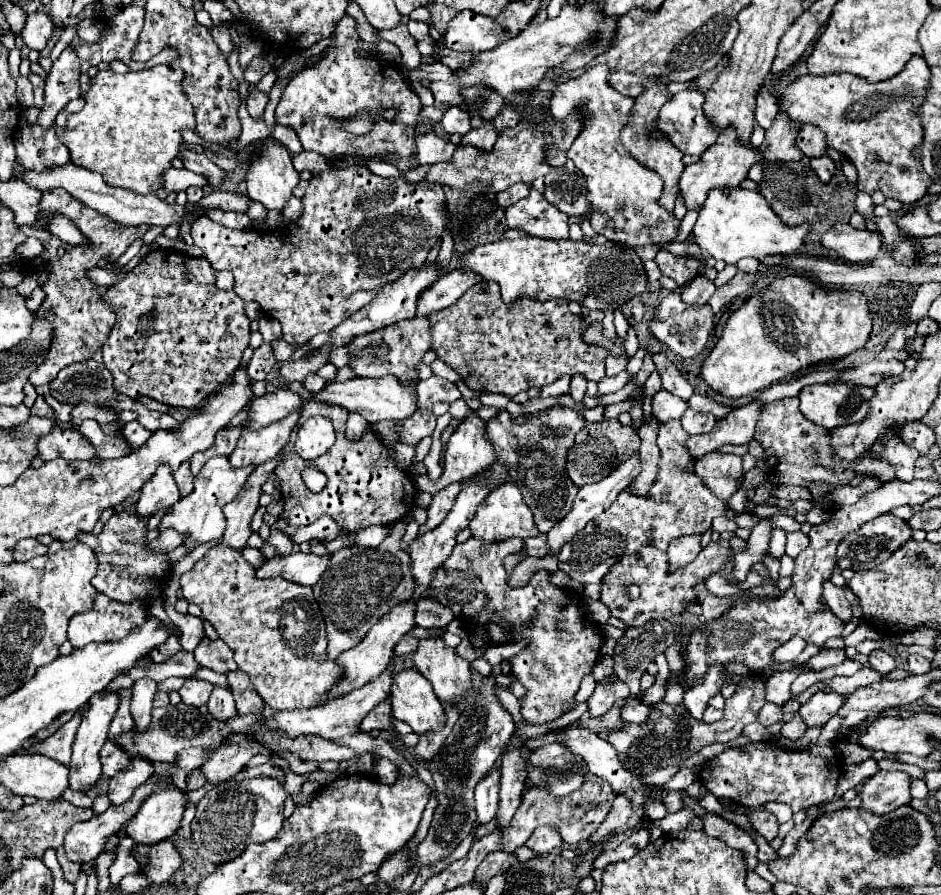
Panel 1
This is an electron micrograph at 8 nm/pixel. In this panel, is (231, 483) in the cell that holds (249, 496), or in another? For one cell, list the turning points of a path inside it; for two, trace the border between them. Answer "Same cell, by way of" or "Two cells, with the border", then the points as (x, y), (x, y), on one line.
Two cells, with the border (223, 537), (226, 530), (226, 518), (223, 514), (223, 508), (229, 502), (238, 498), (239, 492), (243, 489), (247, 478), (255, 471), (255, 467)

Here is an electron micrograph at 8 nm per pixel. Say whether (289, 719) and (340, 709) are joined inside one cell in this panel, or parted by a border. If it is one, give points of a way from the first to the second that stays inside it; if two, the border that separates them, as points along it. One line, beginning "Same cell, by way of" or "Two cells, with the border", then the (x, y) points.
Same cell, by way of (320, 724)

